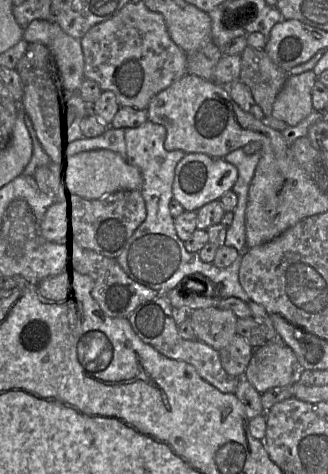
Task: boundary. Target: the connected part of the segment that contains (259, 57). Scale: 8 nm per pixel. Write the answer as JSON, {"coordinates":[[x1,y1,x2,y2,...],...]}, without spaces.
{"coordinates":[[247,46,241,53,238,81,247,85,264,116,271,116,273,104,288,78,288,73,276,65,265,50]]}

